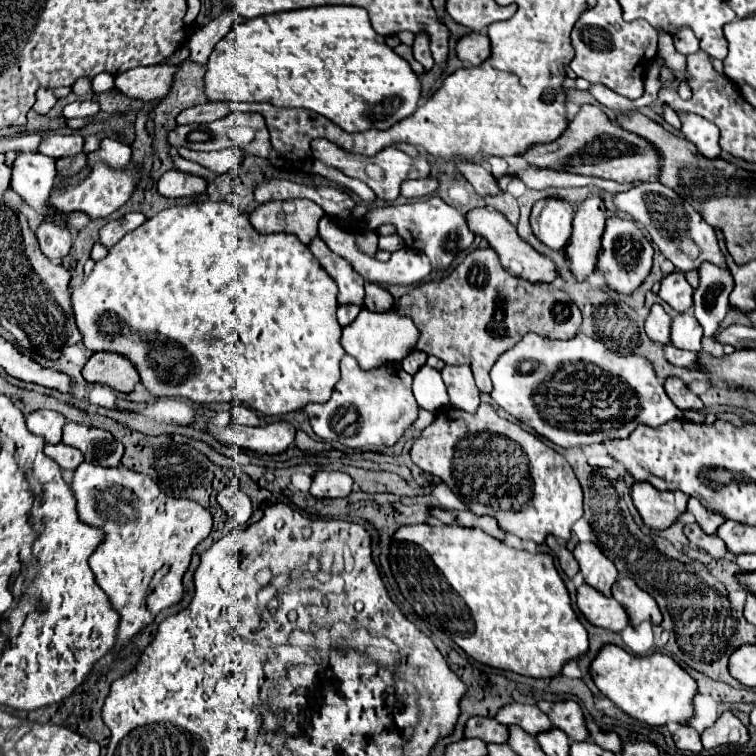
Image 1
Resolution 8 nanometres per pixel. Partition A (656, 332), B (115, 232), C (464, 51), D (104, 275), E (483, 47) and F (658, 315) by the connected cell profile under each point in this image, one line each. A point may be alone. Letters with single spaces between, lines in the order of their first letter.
A F
B
C E
D

